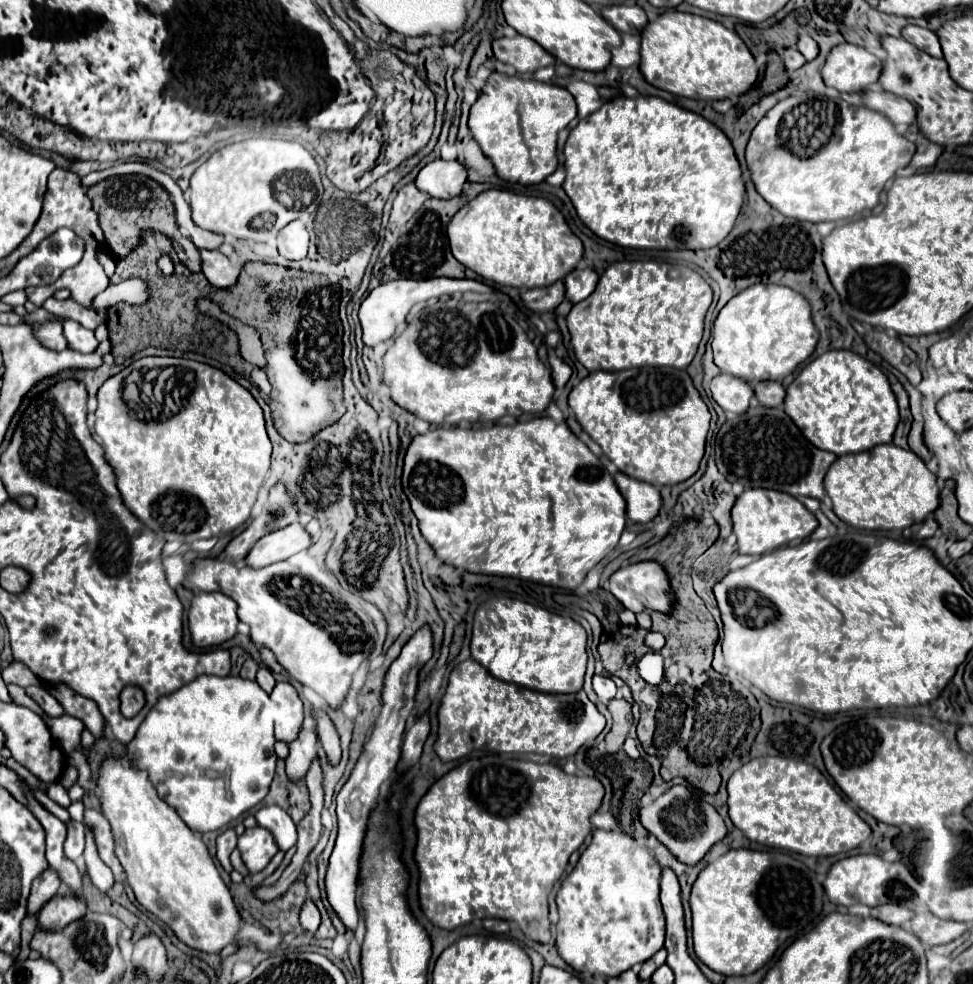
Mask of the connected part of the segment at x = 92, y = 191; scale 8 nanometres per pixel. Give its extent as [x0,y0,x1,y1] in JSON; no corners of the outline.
[87,174,201,272]

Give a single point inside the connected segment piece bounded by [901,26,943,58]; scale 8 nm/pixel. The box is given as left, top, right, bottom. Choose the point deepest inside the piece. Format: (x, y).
(924, 39)

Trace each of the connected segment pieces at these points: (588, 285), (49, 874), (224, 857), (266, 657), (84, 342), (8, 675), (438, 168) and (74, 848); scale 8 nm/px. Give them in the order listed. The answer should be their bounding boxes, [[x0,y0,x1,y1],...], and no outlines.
[[565,268,599,304],[29,868,61,914],[217,830,237,872],[259,648,283,674],[63,320,99,354],[3,662,41,688],[415,158,467,198],[65,820,85,862]]

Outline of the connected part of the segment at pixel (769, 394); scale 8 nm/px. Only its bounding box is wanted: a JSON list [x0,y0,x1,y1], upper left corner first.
[753,382,785,408]

